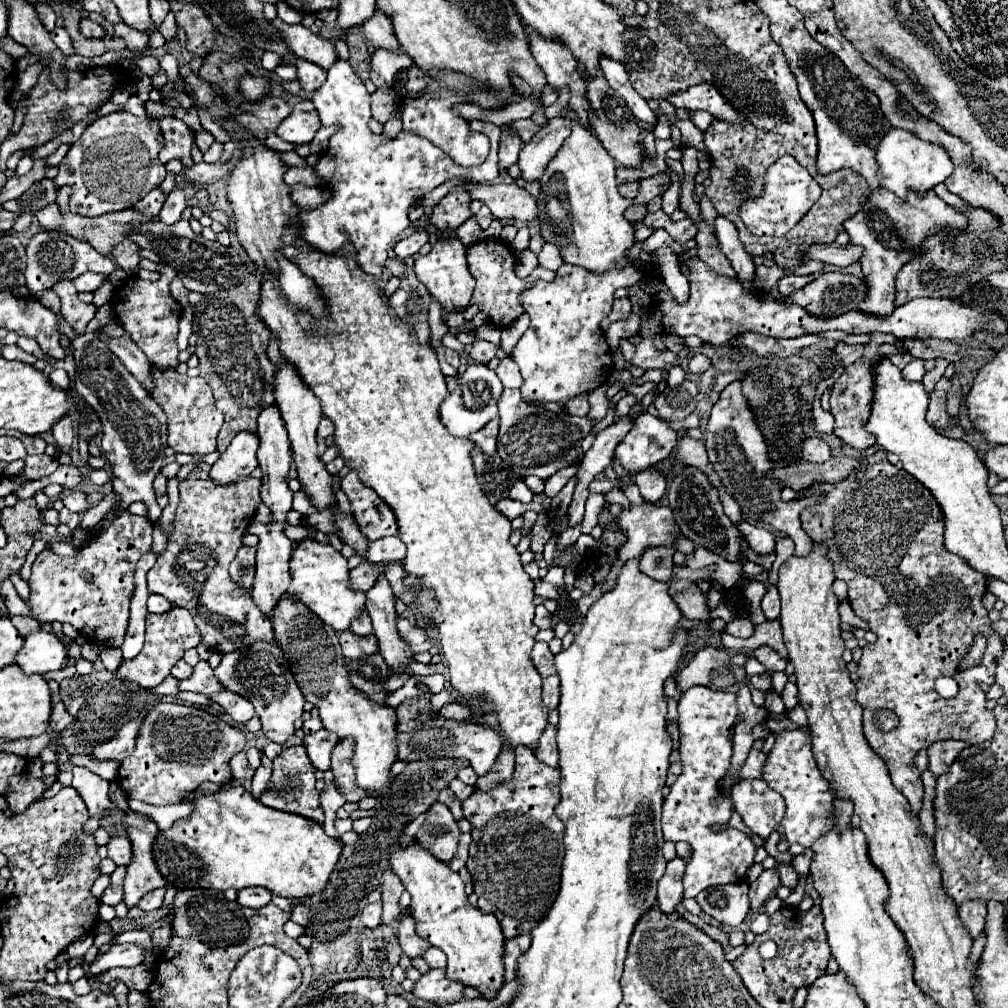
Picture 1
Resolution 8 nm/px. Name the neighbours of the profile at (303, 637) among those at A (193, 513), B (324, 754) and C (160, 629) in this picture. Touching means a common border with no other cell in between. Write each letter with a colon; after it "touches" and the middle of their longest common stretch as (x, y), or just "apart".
A: touches (272, 627)
B: touches (332, 732)
C: apart

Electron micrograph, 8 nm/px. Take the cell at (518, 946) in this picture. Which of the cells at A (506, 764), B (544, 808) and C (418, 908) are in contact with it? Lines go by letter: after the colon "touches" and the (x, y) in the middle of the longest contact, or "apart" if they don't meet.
A: apart
B: touches (517, 934)
C: touches (503, 960)

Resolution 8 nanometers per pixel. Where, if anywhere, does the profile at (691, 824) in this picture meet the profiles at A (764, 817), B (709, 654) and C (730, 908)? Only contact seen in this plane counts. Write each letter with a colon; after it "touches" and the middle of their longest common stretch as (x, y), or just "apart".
A: touches (731, 801)
B: touches (710, 688)
C: touches (718, 884)

